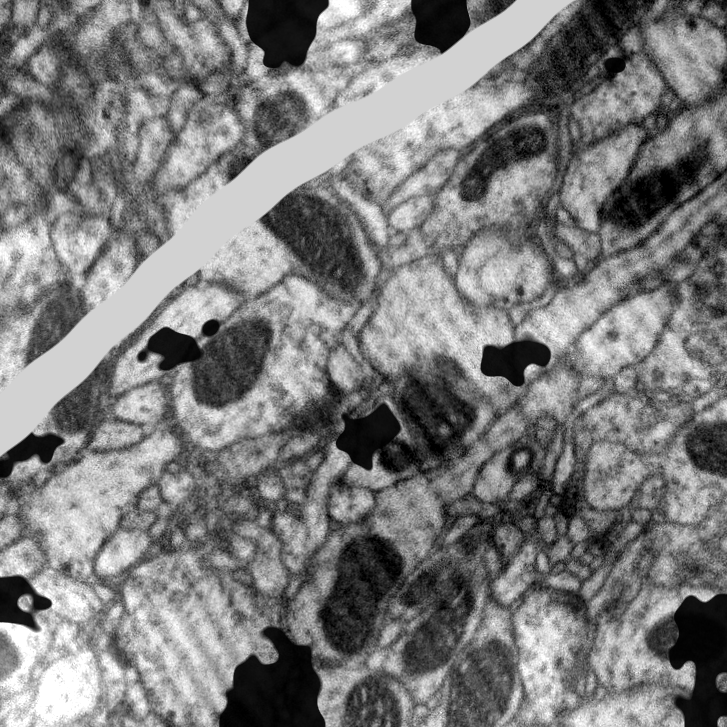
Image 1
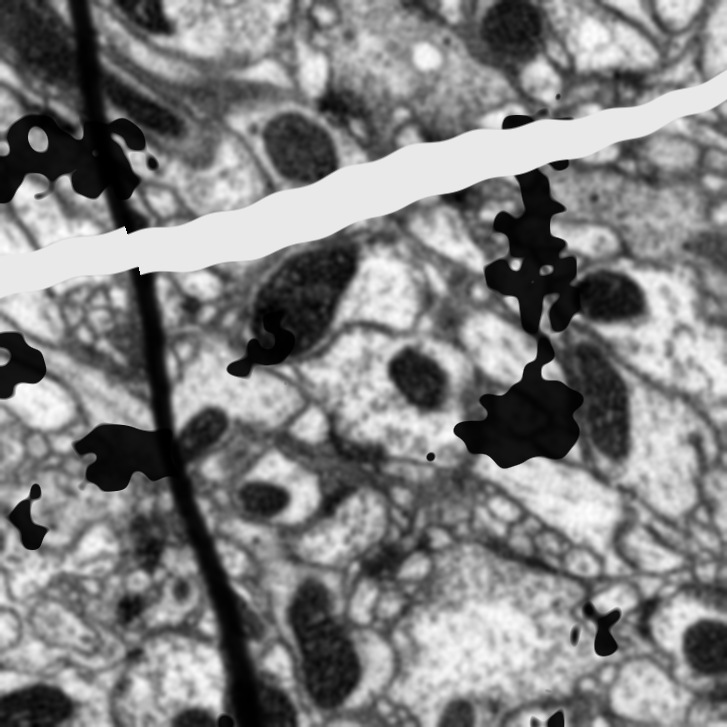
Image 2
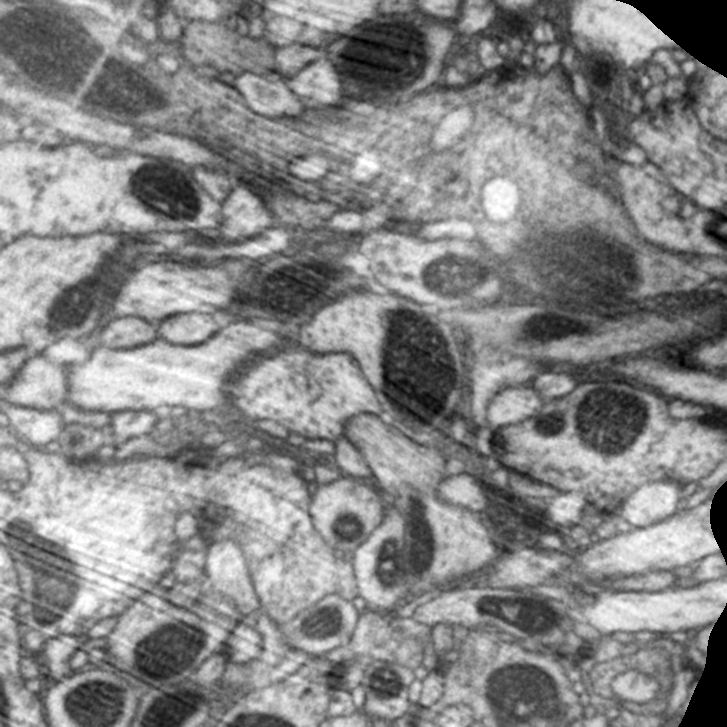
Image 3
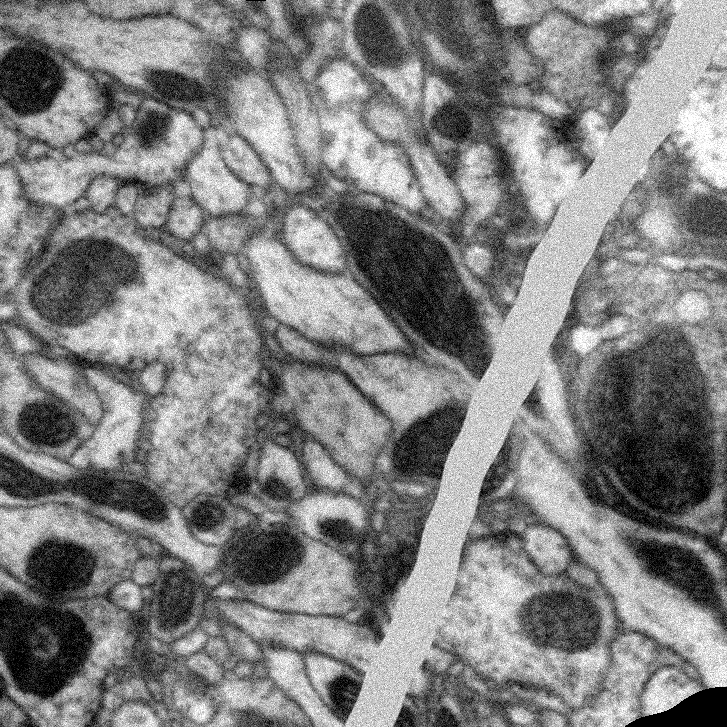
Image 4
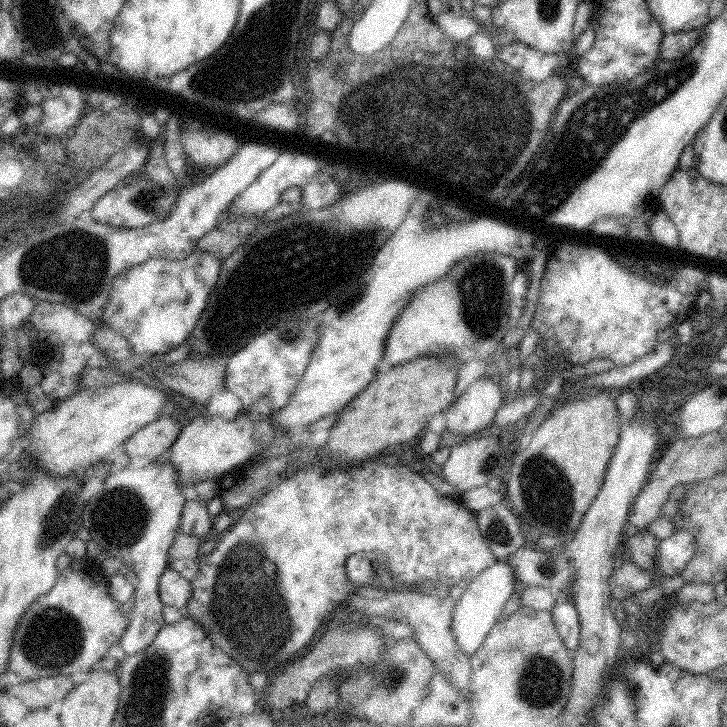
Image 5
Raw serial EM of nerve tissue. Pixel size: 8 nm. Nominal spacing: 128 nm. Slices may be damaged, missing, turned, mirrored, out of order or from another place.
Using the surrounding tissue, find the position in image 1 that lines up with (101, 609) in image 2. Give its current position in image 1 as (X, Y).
(620, 541)

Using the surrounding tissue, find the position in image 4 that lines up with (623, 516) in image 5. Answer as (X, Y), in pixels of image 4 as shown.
(235, 636)

